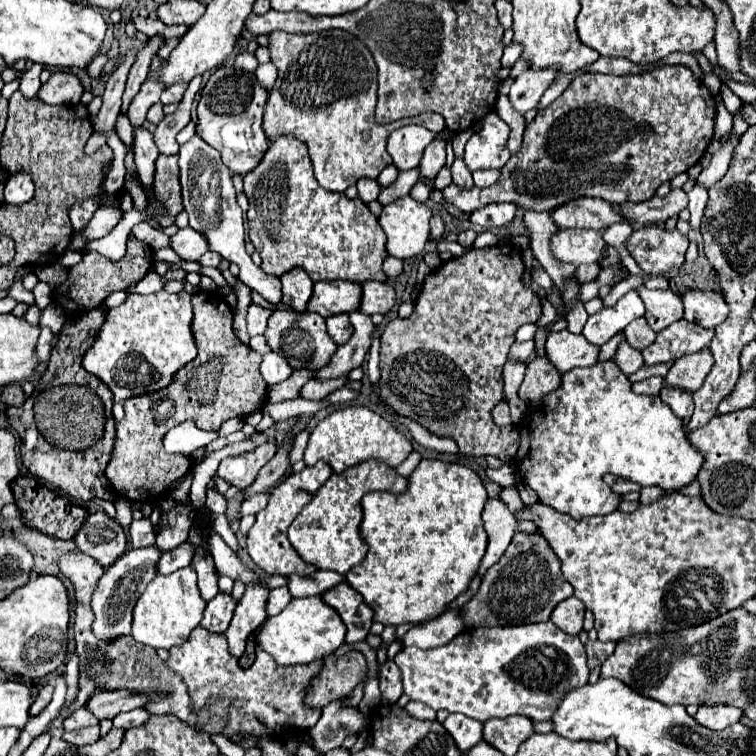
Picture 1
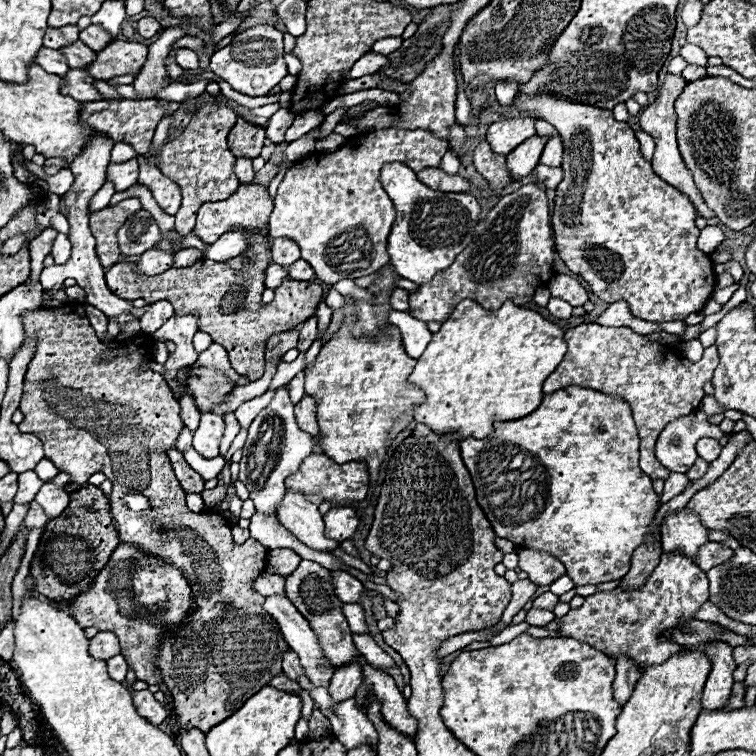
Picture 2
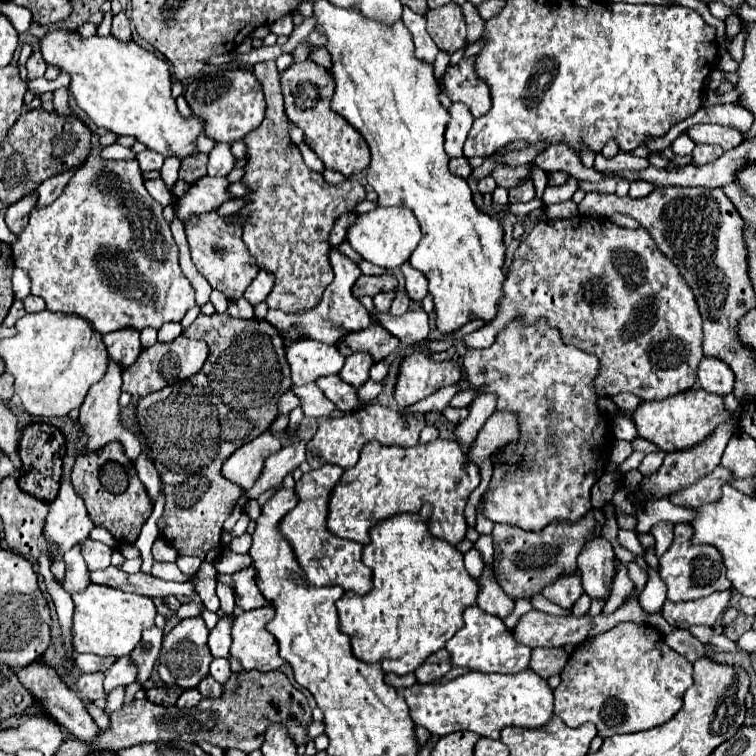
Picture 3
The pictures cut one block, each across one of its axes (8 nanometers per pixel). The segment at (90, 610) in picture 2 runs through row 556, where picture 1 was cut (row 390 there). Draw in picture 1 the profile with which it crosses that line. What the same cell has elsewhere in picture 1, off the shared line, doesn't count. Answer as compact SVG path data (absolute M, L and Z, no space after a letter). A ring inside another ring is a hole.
M156 292L148 296L130 294L120 306L106 312L94 344L82 358L82 368L110 388L114 402L162 390L172 384L182 366L196 358L192 314L188 292Z

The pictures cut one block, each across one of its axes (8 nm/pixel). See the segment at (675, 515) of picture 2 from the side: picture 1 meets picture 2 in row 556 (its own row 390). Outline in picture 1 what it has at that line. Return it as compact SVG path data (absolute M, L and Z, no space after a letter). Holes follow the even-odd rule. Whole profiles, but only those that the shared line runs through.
M710 350L686 354L684 358L678 358L674 362L672 370L666 376L666 384L696 392L704 384L704 378L712 370L712 366L714 366L714 358L712 358Z

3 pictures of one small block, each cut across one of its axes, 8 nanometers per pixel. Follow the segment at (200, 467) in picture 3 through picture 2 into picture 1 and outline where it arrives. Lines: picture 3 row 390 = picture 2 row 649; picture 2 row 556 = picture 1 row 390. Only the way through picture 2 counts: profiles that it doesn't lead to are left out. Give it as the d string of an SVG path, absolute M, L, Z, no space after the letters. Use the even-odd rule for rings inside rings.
M198 290L192 294L192 306L194 306L192 332L194 332L198 356L192 362L188 362L188 366L184 366L184 370L180 370L180 374L176 374L176 382L172 382L172 386L168 386L160 392L152 392L152 394L140 396L140 398L130 398L128 402L124 402L126 414L118 422L114 452L112 452L110 464L106 468L106 478L112 482L116 494L130 502L134 502L134 500L146 502L144 498L148 494L158 498L160 494L166 494L170 490L172 482L176 482L178 478L182 478L184 474L190 472L192 460L188 456L166 454L166 450L162 446L162 440L170 428L174 428L176 424L180 424L184 420L192 420L200 430L220 430L222 422L226 422L230 418L244 418L246 414L260 410L266 402L266 382L258 370L262 354L250 350L248 346L240 346L240 342L236 342L236 334L232 330L232 308L228 306L228 302L222 296L218 298L218 294L214 294L214 292Z

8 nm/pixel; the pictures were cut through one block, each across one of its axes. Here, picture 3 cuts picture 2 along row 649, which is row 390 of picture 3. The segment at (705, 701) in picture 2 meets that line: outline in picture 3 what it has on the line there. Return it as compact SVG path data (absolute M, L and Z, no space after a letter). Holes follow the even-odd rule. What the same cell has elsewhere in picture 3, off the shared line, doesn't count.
M708 356L702 358L702 362L698 366L698 384L706 392L726 396L732 392L732 382L734 382L732 368L724 366L724 362L720 362L716 358L708 358Z

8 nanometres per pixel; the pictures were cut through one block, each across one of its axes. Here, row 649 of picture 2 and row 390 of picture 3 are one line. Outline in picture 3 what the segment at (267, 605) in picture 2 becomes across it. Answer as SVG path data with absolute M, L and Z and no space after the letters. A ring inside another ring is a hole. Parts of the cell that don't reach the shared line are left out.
M312 382L310 384L304 384L304 386L292 386L292 392L300 398L302 410L304 410L306 416L322 418L322 416L328 416L334 410L334 404Z

